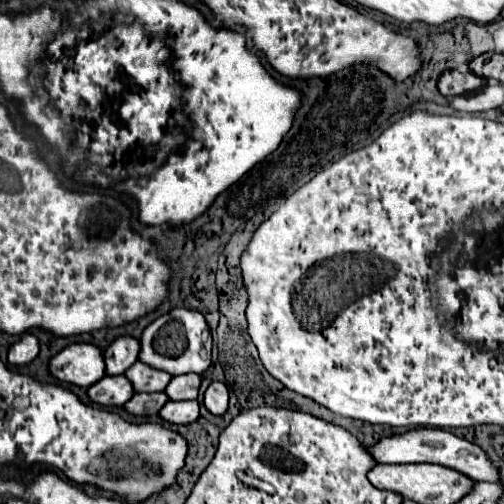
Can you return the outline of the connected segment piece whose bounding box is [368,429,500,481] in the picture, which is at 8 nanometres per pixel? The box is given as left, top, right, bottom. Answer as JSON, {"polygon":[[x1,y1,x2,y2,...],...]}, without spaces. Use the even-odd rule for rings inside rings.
{"polygon":[[414,429,404,435,394,435,378,441,374,447,368,449,378,463,438,463,450,469,456,469,468,475,474,481,498,481,500,473,492,465,490,457,474,443,456,437,444,429]]}

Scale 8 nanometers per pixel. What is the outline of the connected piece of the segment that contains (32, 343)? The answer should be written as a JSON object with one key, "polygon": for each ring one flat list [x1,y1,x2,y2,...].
{"polygon":[[26,333,22,335,20,341,16,341,10,351,8,351,8,363,10,365,24,365,24,363,30,363,40,351,40,343,38,343,38,337,32,335,32,333]]}

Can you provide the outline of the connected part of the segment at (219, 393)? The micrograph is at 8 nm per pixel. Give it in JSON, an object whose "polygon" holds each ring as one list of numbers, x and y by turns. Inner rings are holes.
{"polygon":[[212,381,210,387,206,389,204,405,206,405,206,409,208,409,210,413,222,415,222,413,226,413,226,409,228,409,228,399,230,399,230,395,228,395,226,383,222,383,222,381]]}

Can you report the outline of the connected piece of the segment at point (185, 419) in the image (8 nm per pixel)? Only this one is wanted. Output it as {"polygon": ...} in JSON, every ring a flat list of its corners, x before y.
{"polygon":[[168,401,160,409,160,417,176,425,188,425,198,419,198,401]]}

